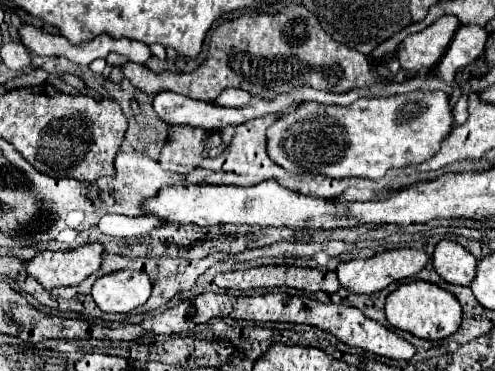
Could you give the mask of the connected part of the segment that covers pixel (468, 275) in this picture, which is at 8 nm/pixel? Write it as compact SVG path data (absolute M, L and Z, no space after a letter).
M440 240L432 254L432 264L438 276L450 284L470 286L476 276L476 258L458 242Z

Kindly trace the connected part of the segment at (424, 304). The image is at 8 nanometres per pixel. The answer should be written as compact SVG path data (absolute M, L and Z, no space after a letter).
M410 282L388 294L386 298L386 318L394 328L406 330L416 338L442 340L454 334L462 322L460 302L444 288L430 282Z

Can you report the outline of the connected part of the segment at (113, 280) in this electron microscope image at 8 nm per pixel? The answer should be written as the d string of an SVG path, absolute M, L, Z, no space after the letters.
M116 270L100 276L92 286L92 298L104 312L132 312L144 304L152 292L152 282L138 270Z

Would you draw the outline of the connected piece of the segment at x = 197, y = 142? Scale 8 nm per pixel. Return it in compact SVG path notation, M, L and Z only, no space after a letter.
M168 126L168 140L160 152L158 162L164 170L186 174L202 164L204 146L210 130L192 126Z

